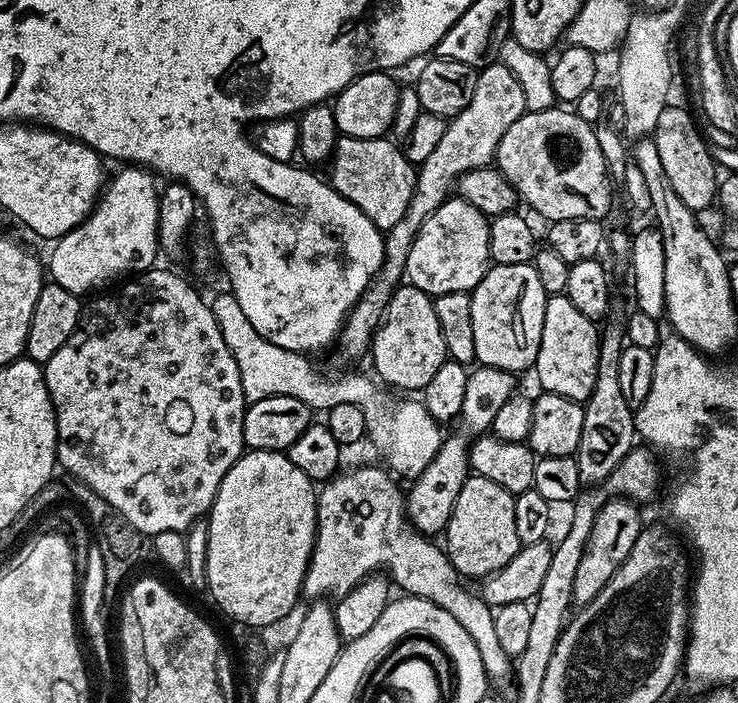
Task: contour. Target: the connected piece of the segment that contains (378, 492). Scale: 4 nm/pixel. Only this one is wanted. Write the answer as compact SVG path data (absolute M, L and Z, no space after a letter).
M383 467L380 468L341 471L319 489L316 541L304 575L303 595L309 596L307 599L312 602L339 598L350 594L350 590L367 576L383 573L395 587L397 584L401 588L401 593L426 598L454 614L454 618L462 622L466 634L474 638L488 677L496 681L507 672L509 675L514 664L498 640L493 609L475 591L467 592L460 585L461 577L454 570L447 551L413 528L404 511L405 493L402 488L400 492L395 484L397 481Z

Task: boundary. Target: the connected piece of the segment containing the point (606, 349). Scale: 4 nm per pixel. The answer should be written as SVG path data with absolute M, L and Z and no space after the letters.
M607 324L603 325L600 333L598 374L594 378L594 390L588 395L588 399L583 401L582 438L578 438L578 446L574 453L578 462L580 483L584 486L603 485L614 466L618 466L618 462L622 462L622 458L630 454L638 440L634 410L626 402L618 379L618 362L626 346L624 324Z

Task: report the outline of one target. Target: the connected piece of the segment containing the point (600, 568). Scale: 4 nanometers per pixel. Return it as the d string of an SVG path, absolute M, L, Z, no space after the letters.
M610 498L604 503L602 510L598 510L598 514L594 518L594 526L590 530L587 542L584 543L582 562L578 562L578 566L574 570L572 598L577 605L589 604L602 590L602 586L606 586L606 582L610 582L610 578L616 573L618 566L622 566L622 562L626 562L626 554L630 554L642 527L640 512L636 508L639 507L633 501Z

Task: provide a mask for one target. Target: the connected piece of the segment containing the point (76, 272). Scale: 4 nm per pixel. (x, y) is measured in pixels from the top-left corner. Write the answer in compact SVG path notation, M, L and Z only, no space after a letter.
M124 166L121 169L113 179L111 177L107 181L100 199L83 224L61 236L51 247L53 250L50 254L50 266L48 265L49 277L53 283L70 293L79 296L93 293L124 277L148 271L157 263L156 256L160 254L157 238L159 191L157 184L154 184L155 177L140 166Z

